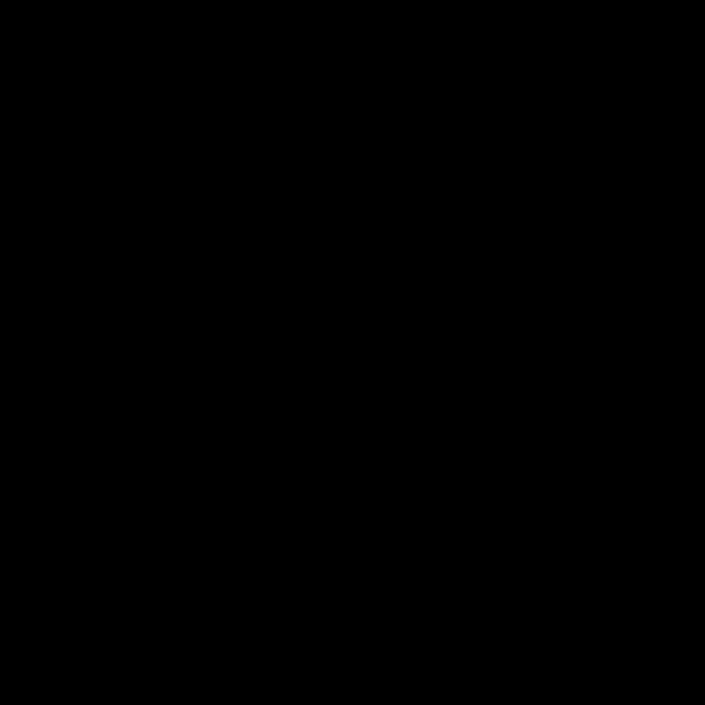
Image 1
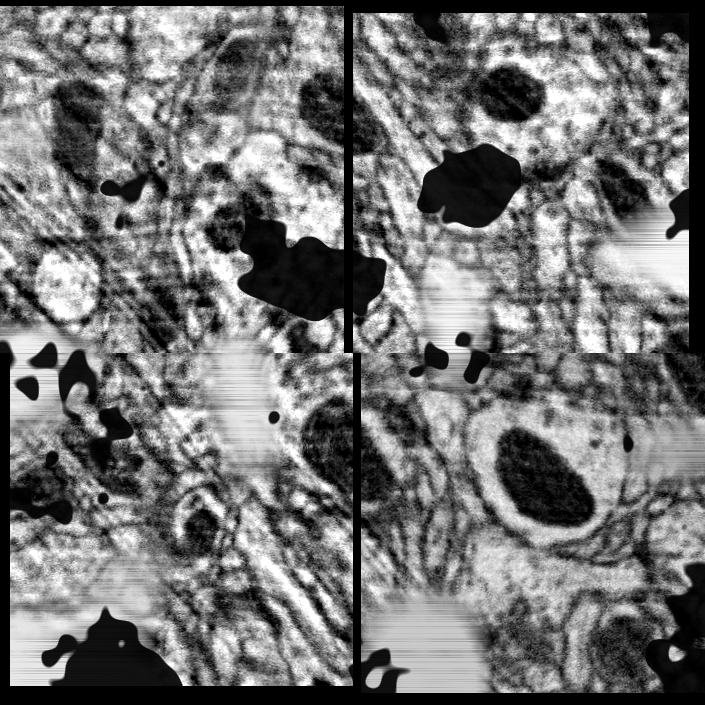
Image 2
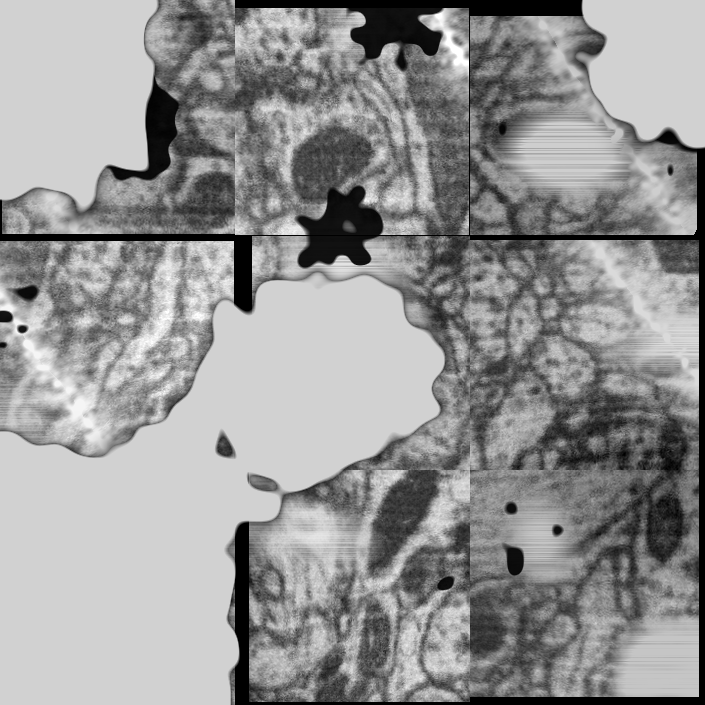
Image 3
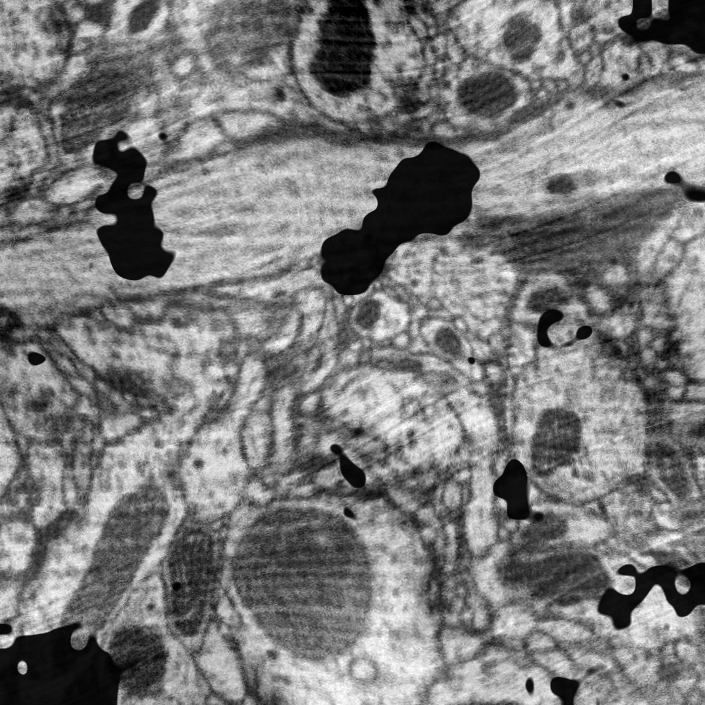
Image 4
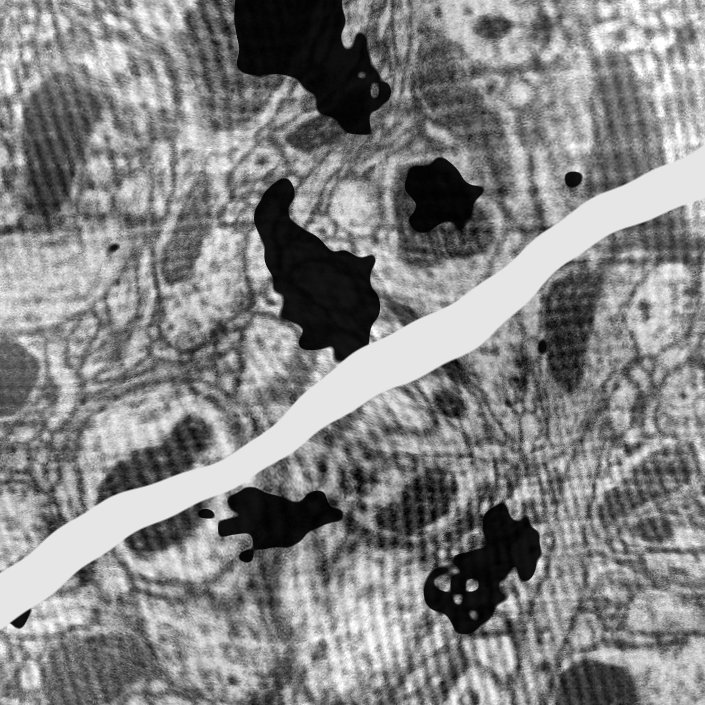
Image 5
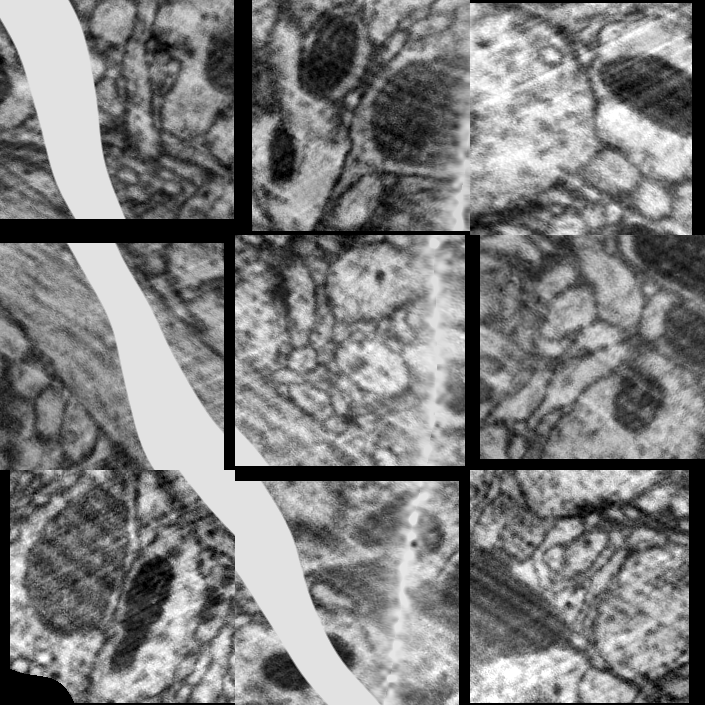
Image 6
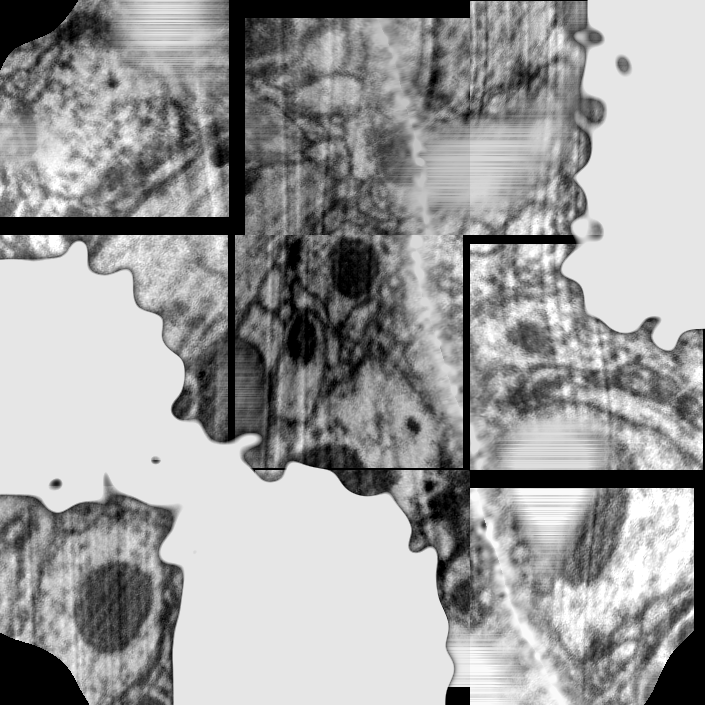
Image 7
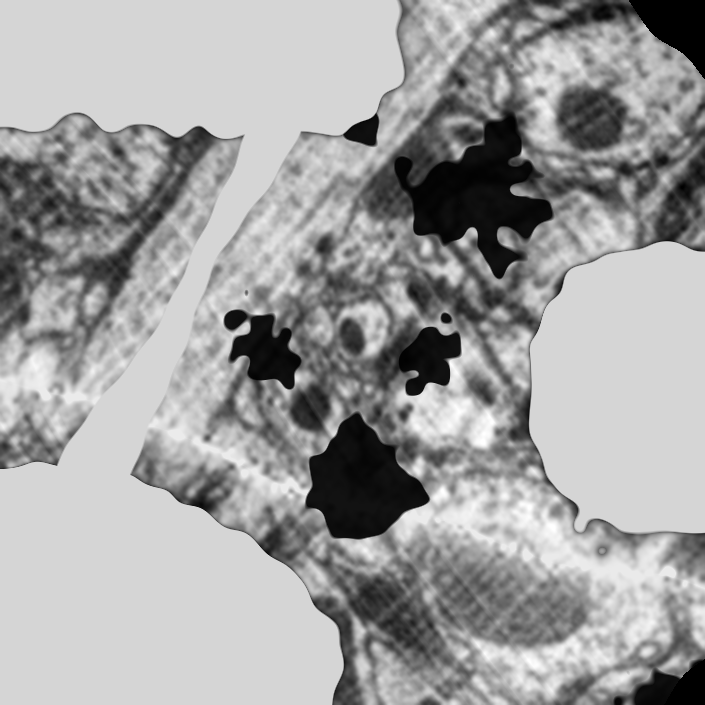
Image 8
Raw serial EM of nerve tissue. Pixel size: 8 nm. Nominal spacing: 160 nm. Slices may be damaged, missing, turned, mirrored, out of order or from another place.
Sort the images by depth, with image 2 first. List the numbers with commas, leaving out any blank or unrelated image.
2, 5, 3, 6, 4, 8, 7

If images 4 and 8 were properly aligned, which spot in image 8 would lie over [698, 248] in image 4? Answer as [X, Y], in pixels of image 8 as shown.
[532, 61]

